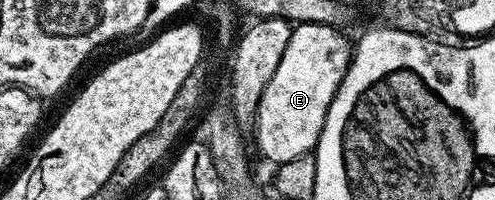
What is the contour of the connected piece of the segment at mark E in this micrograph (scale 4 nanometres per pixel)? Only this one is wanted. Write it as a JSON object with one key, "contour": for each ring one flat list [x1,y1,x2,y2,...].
{"contour":[[294,24,285,57,281,57,277,73,269,77,253,120,259,151,271,165,310,155,318,145,329,105,353,58,352,40,347,40,341,32,338,26,329,24]]}

